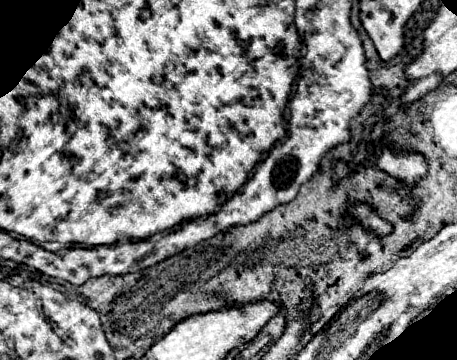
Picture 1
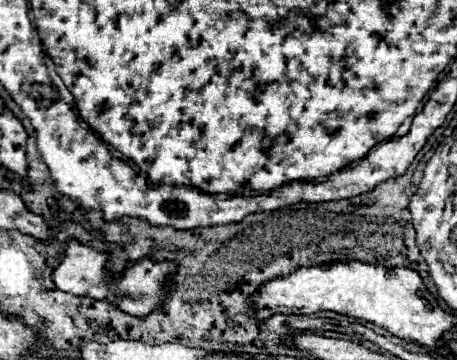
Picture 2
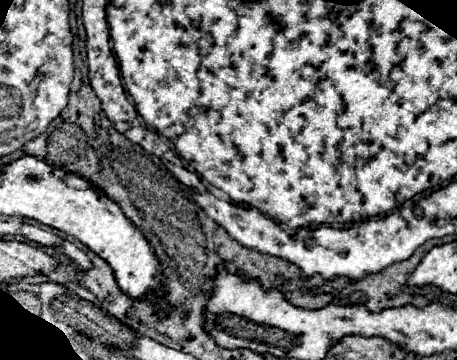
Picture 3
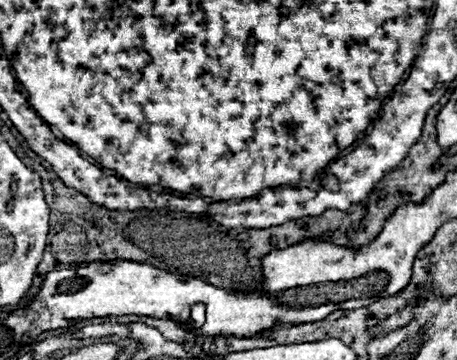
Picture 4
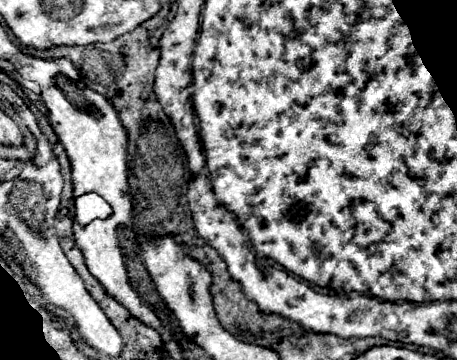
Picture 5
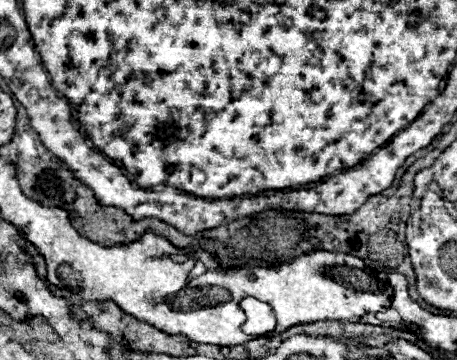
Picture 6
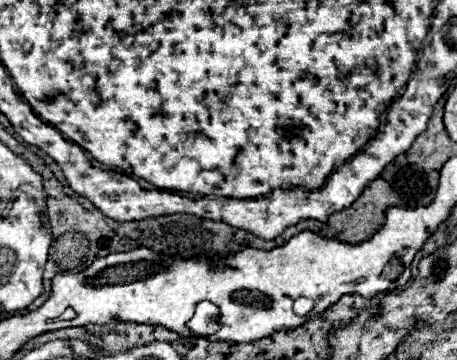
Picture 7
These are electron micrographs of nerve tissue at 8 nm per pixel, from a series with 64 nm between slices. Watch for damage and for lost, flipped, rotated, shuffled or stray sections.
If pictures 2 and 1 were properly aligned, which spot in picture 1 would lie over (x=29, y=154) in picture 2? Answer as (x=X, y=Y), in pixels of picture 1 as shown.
(x=369, y=42)

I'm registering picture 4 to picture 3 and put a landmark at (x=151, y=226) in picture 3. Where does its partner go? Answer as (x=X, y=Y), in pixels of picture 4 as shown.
(x=187, y=267)

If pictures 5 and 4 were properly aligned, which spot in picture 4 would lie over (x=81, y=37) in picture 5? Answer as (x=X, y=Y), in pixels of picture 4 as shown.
(x=37, y=250)

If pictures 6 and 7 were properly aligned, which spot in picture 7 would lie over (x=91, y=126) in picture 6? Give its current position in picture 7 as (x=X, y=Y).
(x=365, y=126)

